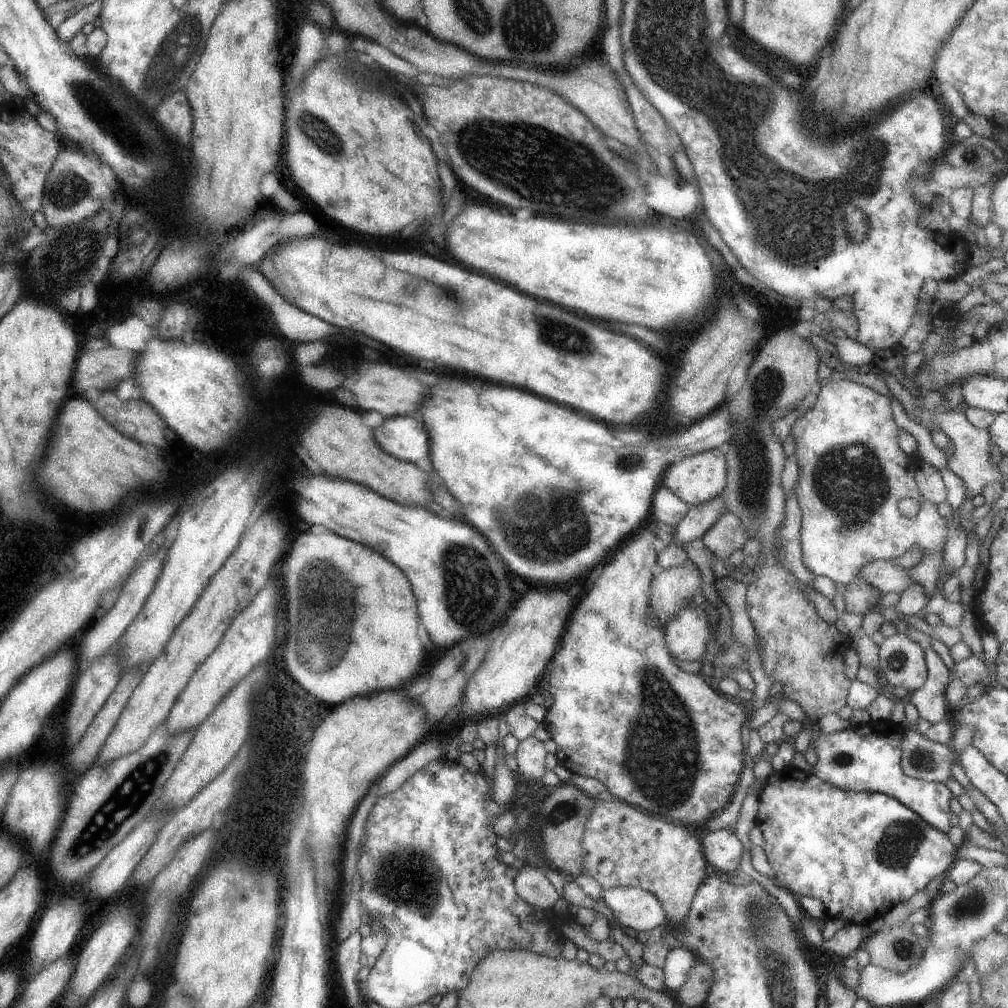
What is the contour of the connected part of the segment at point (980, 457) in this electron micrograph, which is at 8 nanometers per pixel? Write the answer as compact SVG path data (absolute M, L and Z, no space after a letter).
M891 373L885 377L884 381L888 394L899 401L906 415L914 417L929 432L939 430L941 434L945 434L951 440L952 451L947 458L946 466L963 479L964 487L966 488L964 494L966 496L972 498L976 494L980 494L980 490L988 482L999 481L1001 483L1006 480L995 468L992 455L993 446L986 428L971 426L961 411L944 410L941 405L944 396L939 391L929 391L926 394L916 397L902 387Z

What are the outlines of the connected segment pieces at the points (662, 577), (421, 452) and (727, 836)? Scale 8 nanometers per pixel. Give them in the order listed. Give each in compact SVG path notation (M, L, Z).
M689 559L655 574L650 584L648 605L661 627L671 615L691 602L699 587L699 571Z
M414 415L384 417L372 433L377 446L389 456L410 463L428 456L426 430Z
M727 829L708 831L701 838L703 858L715 871L737 873L741 854L741 843L735 833Z

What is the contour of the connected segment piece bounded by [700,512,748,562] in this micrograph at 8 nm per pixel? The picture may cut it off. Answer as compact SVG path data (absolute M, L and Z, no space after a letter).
M722 513L713 526L702 534L701 542L717 558L726 562L733 550L739 550L747 542L748 534L741 519L733 513Z

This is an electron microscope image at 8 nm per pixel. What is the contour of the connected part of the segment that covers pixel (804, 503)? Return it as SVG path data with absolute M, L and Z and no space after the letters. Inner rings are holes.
M829 379L819 383L815 388L815 392L815 403L793 423L790 430L791 438L794 439L795 444L792 455L798 466L797 484L795 484L794 495L796 496L796 503L800 510L798 537L800 542L800 559L802 560L803 566L809 572L812 572L814 576L827 577L835 584L841 582L841 584L846 585L856 576L857 571L861 570L862 566L865 566L868 562L876 561L877 559L894 559L911 548L917 548L917 550L919 550L921 559L936 551L943 552L943 544L945 544L945 536L947 536L947 527L945 527L944 519L937 513L936 504L930 503L928 500L920 500L920 494L914 479L916 458L915 456L904 454L897 445L898 426L892 417L890 400L886 397L886 394L878 393L868 387L858 383L852 383L851 381L837 380L837 382L835 382L835 380L833 380L833 382L831 382ZM903 498L913 498L913 500L917 500L919 503L919 510L910 518L901 515L897 510L897 503L903 500Z

